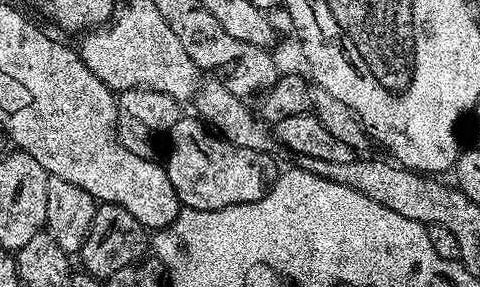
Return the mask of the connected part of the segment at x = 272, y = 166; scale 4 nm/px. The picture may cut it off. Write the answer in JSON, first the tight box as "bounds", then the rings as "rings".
{"bounds":[163,115,279,211],"rings":[[[182,115],[169,132],[169,158],[163,164],[182,206],[199,211],[215,211],[239,203],[255,203],[269,192],[279,176],[277,157],[271,153],[235,147],[196,116]]]}

